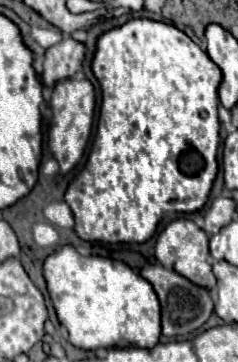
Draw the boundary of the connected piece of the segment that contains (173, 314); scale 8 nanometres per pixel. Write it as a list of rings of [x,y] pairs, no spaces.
[[[160,263],[154,265],[144,265],[140,275],[154,287],[158,299],[160,299],[160,307],[162,307],[162,335],[166,337],[180,337],[180,335],[188,335],[192,331],[196,331],[198,327],[202,327],[208,317],[214,311],[214,301],[212,301],[212,293],[206,287],[194,285],[192,281],[188,281],[186,277],[182,277],[180,273],[162,267]]]

